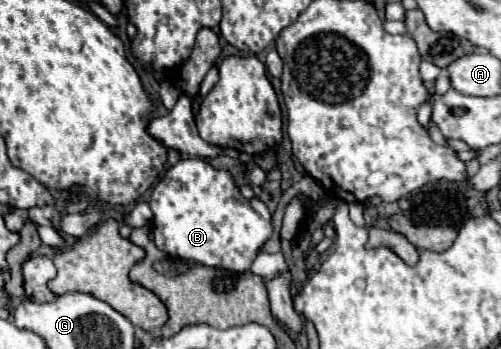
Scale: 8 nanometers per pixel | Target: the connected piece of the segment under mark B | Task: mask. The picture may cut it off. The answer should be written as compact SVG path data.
M186 158L174 164L154 186L150 208L154 212L154 240L162 252L234 272L250 268L258 248L272 234L268 206L260 204L260 212L256 212L244 202L232 174L212 168L202 158Z

